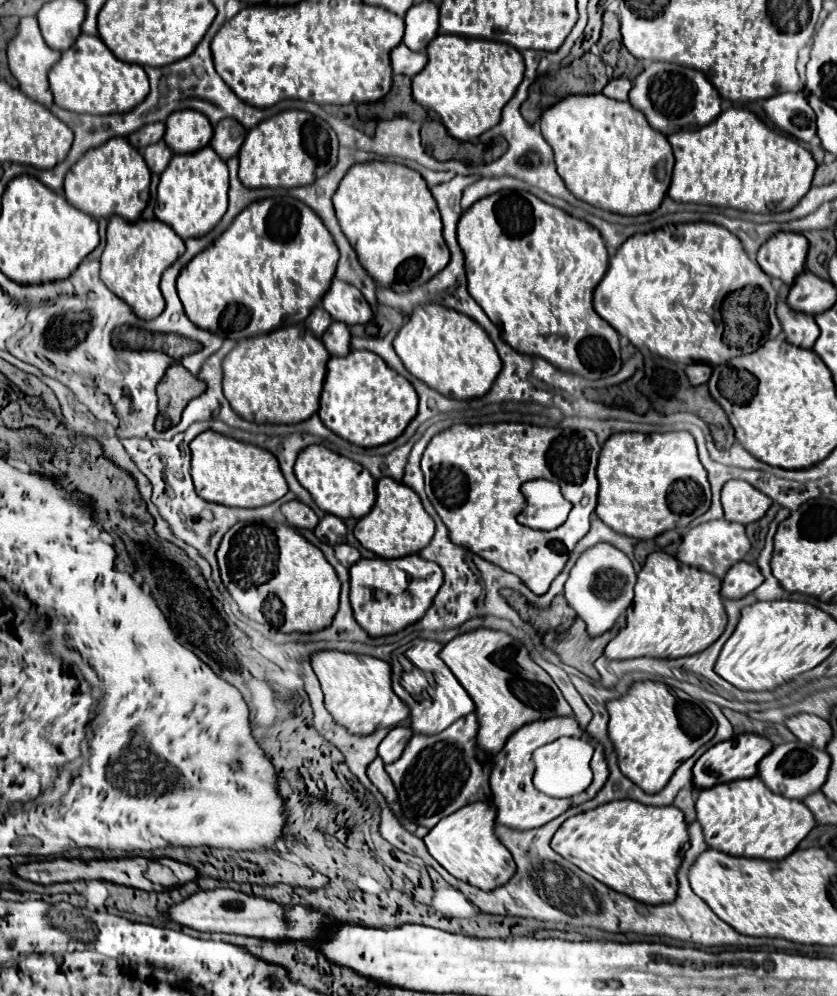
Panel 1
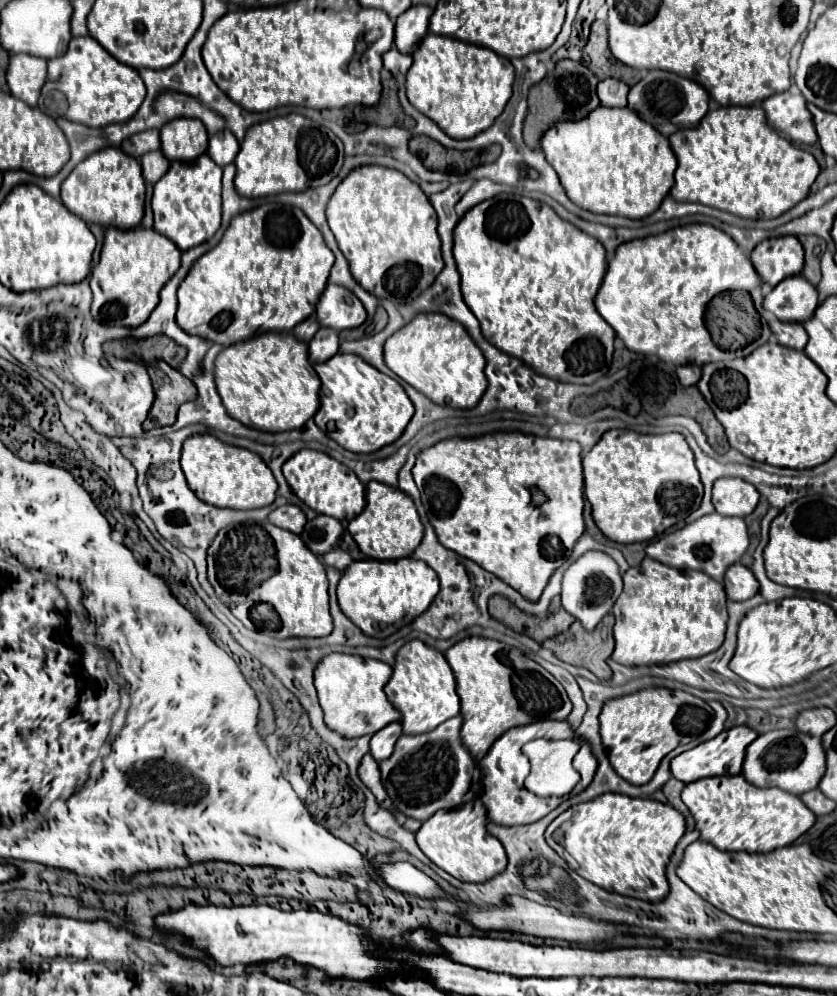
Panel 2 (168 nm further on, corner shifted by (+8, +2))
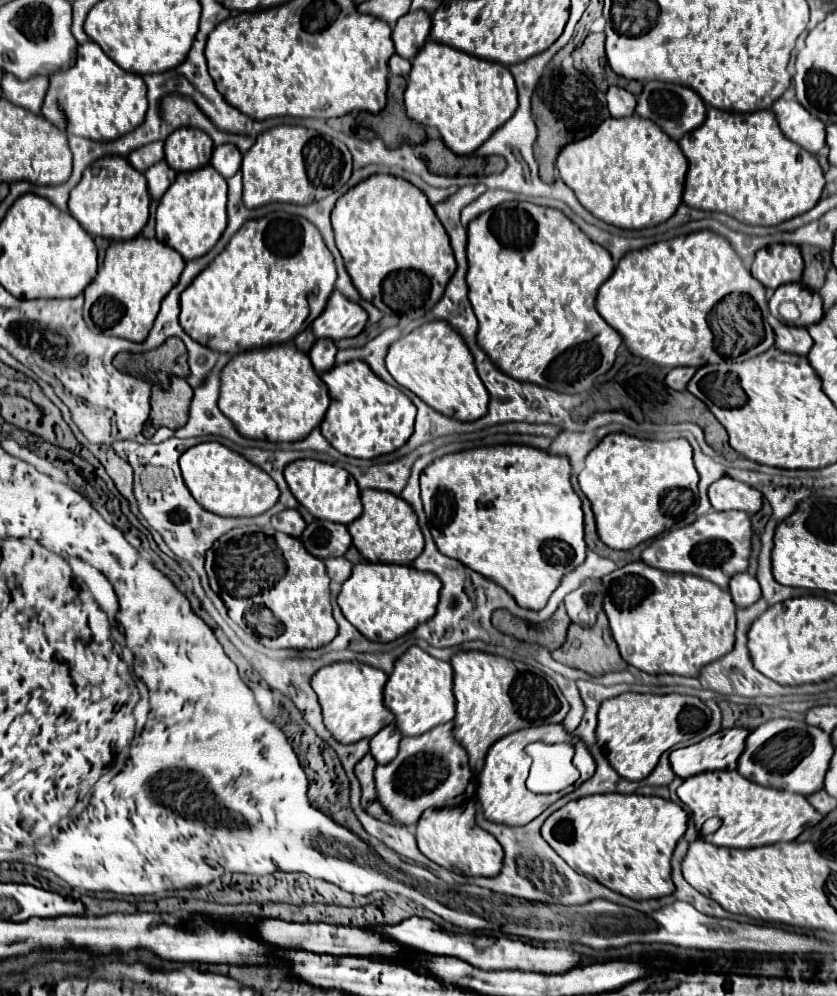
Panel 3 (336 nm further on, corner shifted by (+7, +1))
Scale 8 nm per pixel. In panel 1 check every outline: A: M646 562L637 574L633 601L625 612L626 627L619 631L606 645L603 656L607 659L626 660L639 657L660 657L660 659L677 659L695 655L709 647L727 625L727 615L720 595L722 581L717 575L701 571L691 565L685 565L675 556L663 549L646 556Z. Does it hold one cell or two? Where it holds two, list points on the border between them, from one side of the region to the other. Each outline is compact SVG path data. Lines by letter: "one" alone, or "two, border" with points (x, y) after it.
A: one

